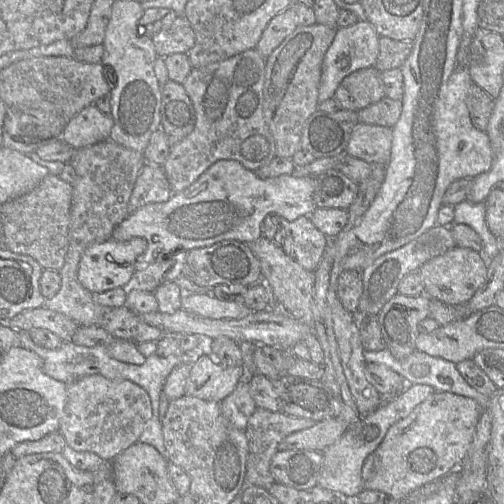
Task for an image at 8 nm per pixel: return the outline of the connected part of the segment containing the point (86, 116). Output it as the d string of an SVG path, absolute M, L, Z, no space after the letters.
M94 104L84 108L66 124L60 140L75 150L92 146L109 139L113 128L113 118L111 114L101 112Z

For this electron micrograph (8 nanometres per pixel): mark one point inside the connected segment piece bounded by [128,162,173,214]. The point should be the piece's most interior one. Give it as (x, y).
(152, 186)

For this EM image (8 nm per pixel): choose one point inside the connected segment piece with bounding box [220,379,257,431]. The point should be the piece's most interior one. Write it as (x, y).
(237, 408)

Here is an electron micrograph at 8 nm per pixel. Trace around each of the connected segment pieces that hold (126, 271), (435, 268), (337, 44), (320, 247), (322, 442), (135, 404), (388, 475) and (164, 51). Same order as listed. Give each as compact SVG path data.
M134 237L128 241L108 238L102 242L89 245L79 262L79 282L91 293L102 293L120 287L129 288L131 279L137 270L136 259L145 251L146 247L146 240L141 237Z
M456 245L425 262L417 271L421 276L426 295L455 306L466 304L471 299L476 290L484 283L488 268L479 251Z
M366 19L349 27L337 28L335 38L323 59L318 104L332 98L342 80L352 72L374 67L379 54L379 38L375 28Z
M269 214L261 225L261 233L308 271L316 270L329 241L309 216L290 222L277 214Z
M338 417L326 418L312 427L296 431L285 437L278 451L313 450L322 452L334 444L347 430L348 424Z
M90 375L67 384L67 401L58 431L66 446L78 452L92 452L111 462L138 442L146 423L151 419L152 406L148 393L128 380L110 380Z
M434 392L418 404L405 418L394 423L373 454L371 477L364 481L365 490L381 491L388 498L402 499L418 487L455 471L467 457L482 410L469 397L452 392Z
M178 16L168 27L151 37L158 57L188 53L195 44L194 30L185 16Z

